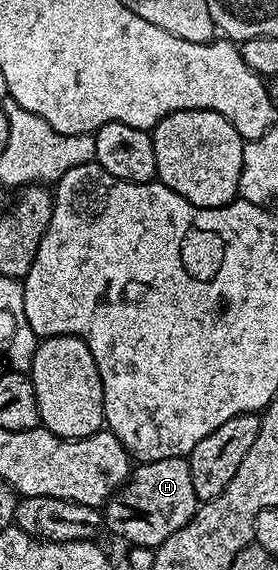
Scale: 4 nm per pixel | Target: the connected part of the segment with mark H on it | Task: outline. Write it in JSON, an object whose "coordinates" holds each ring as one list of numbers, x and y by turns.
{"coordinates":[[166,457,162,461,140,463,128,476,128,482,104,504,102,508,103,526,112,530,120,539,125,539,132,547,157,548,170,537,170,533,178,533,182,525,186,525,194,517,198,500,194,493,194,480,190,477,190,465,184,457]]}

